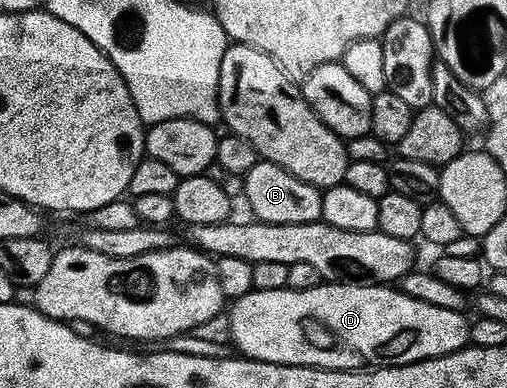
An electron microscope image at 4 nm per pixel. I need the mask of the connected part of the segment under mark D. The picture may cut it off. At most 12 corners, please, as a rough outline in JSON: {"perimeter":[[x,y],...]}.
{"perimeter":[[260,262],[229,305],[243,357],[302,368],[414,364],[471,321],[378,282],[286,287]]}

